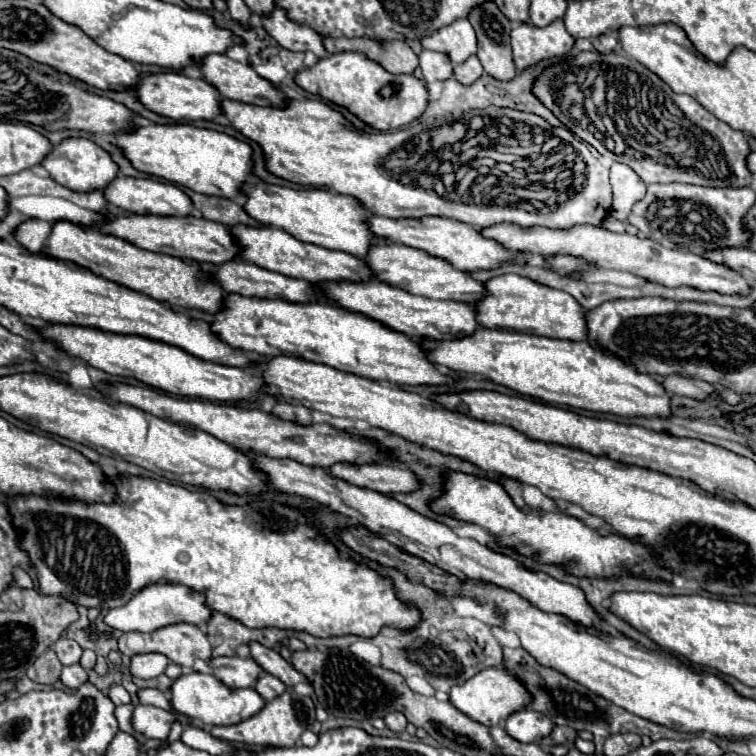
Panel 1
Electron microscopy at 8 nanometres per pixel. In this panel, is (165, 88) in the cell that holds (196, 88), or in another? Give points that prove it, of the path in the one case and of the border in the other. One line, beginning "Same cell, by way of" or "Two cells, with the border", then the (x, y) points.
Same cell, by way of (185, 97)

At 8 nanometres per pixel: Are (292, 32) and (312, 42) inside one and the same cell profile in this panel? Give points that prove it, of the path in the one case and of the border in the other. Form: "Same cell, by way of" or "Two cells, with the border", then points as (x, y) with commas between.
Same cell, by way of (303, 36)

